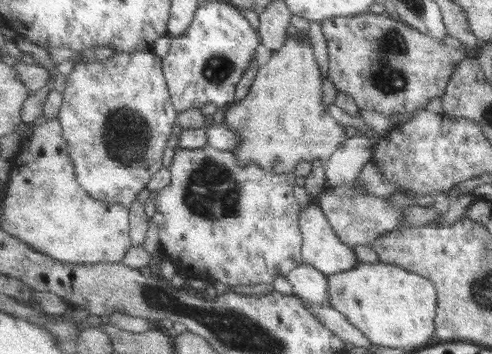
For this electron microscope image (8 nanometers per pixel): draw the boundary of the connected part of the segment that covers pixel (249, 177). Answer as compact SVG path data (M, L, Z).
M209 144L199 149L177 148L171 166L171 175L171 183L157 192L153 221L157 225L166 260L169 261L171 266L175 267L178 273L195 278L208 278L211 281L217 280L229 286L259 285L259 283L273 284L280 276L287 278L288 274L293 272L293 269L304 265L304 258L302 257L304 237L300 229L303 206L299 205L295 195L293 195L293 187L295 187L295 179L297 179L295 173L278 174L263 169L260 165L239 164L239 160L236 160L233 152L217 149Z

